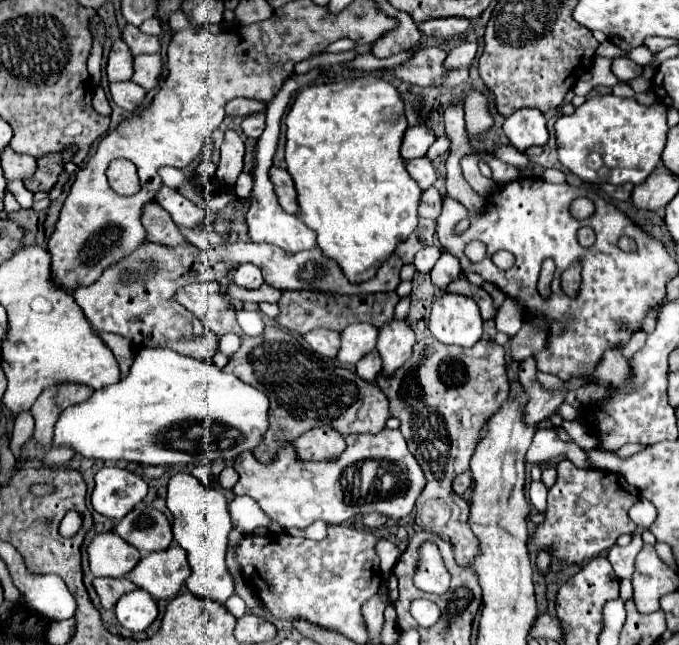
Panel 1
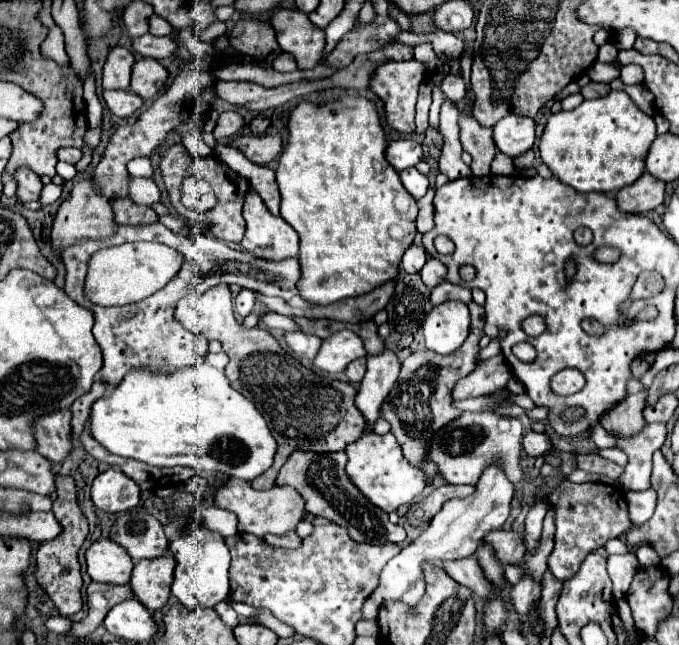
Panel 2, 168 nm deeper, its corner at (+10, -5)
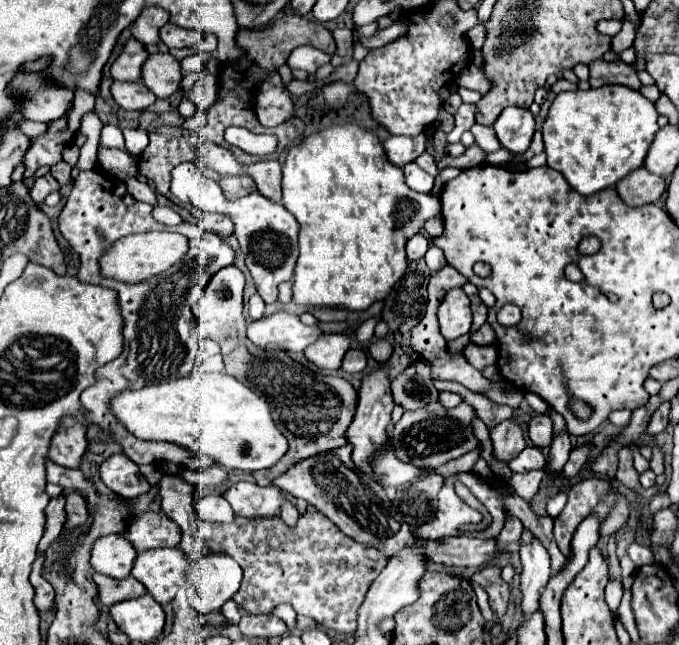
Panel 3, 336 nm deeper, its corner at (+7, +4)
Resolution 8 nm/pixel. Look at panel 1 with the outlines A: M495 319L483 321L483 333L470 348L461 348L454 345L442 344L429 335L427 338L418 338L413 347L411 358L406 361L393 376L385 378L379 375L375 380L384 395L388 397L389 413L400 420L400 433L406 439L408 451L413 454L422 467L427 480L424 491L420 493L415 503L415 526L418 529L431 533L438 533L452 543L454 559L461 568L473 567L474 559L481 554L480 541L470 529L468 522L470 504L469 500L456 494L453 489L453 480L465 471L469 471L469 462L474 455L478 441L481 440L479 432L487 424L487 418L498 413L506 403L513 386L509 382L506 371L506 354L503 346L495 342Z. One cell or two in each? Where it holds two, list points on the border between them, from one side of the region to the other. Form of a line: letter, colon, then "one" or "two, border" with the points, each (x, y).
A: one

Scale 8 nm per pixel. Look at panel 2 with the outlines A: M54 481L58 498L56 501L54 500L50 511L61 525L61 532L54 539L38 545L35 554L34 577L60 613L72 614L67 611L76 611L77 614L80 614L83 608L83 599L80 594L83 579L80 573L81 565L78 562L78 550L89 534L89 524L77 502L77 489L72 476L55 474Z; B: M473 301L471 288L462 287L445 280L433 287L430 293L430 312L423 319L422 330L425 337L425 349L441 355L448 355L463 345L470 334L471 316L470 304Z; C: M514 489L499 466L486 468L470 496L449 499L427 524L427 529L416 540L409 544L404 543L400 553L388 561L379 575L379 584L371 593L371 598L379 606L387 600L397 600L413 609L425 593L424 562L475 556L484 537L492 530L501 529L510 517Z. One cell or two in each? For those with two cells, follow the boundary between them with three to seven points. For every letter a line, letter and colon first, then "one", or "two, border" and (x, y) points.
A: one
B: two, border (466, 304), (461, 300), (450, 299), (431, 306)
C: one

